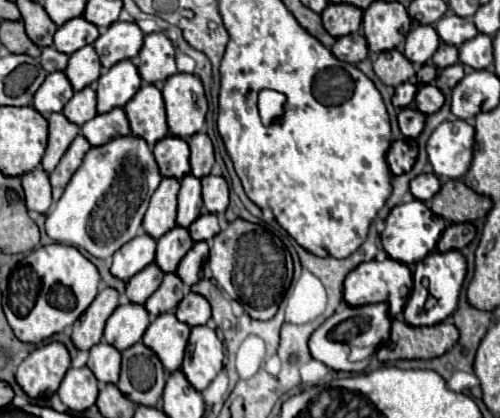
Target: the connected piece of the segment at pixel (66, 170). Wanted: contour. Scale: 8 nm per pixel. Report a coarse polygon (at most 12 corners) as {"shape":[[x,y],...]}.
{"shape":[[74,138],[60,164],[50,172],[52,200],[58,202],[82,164],[90,142]]}

